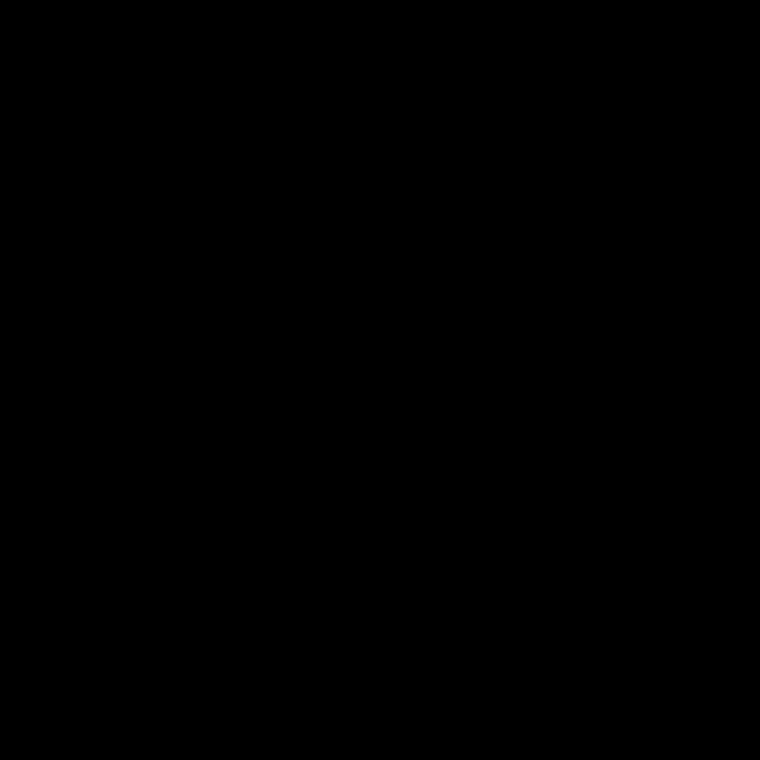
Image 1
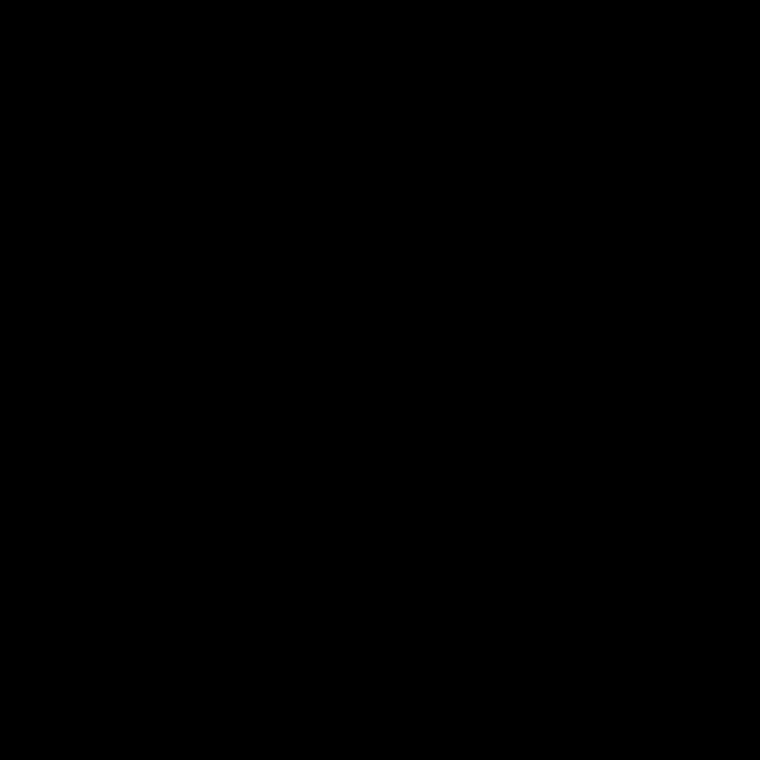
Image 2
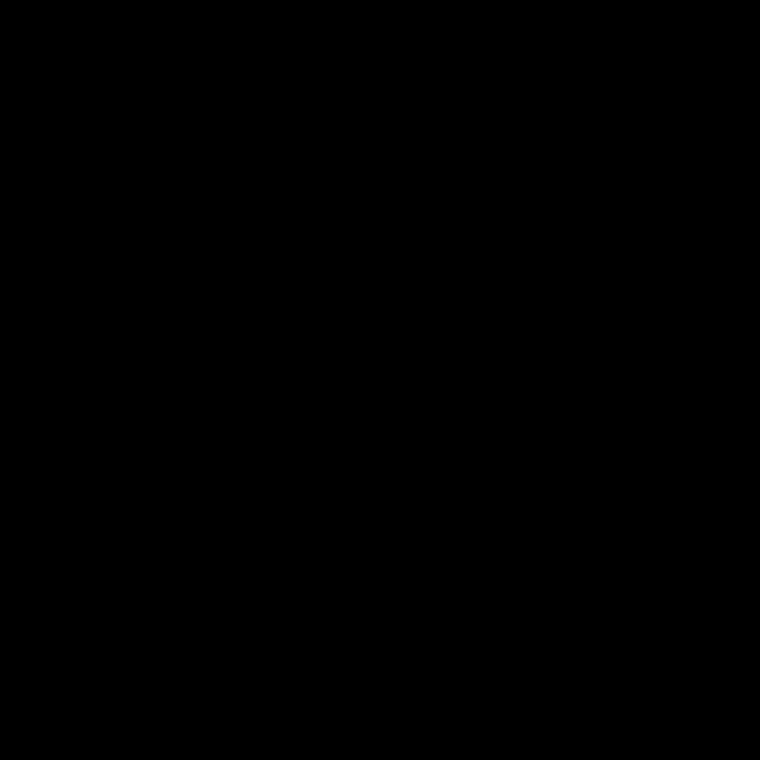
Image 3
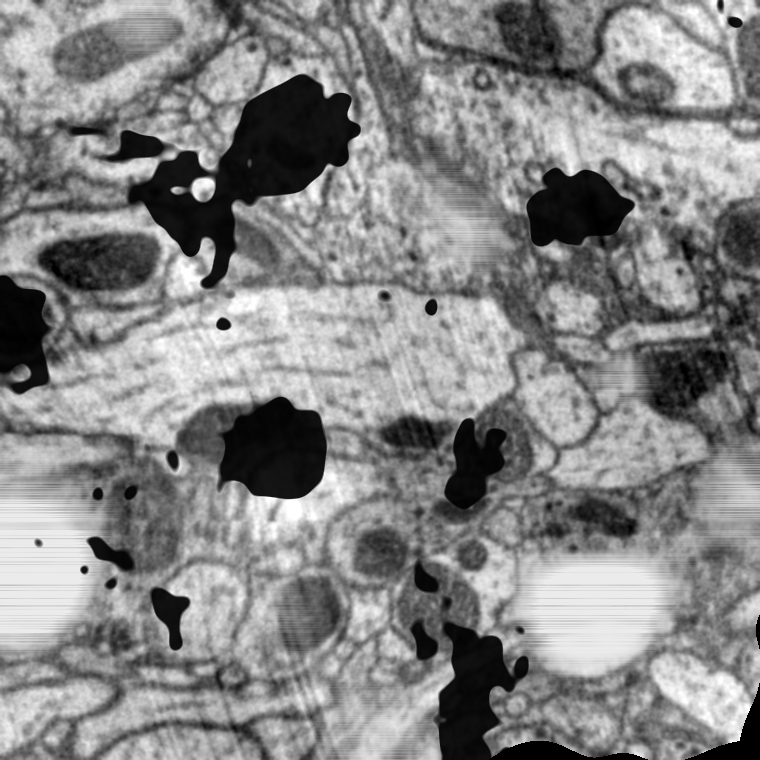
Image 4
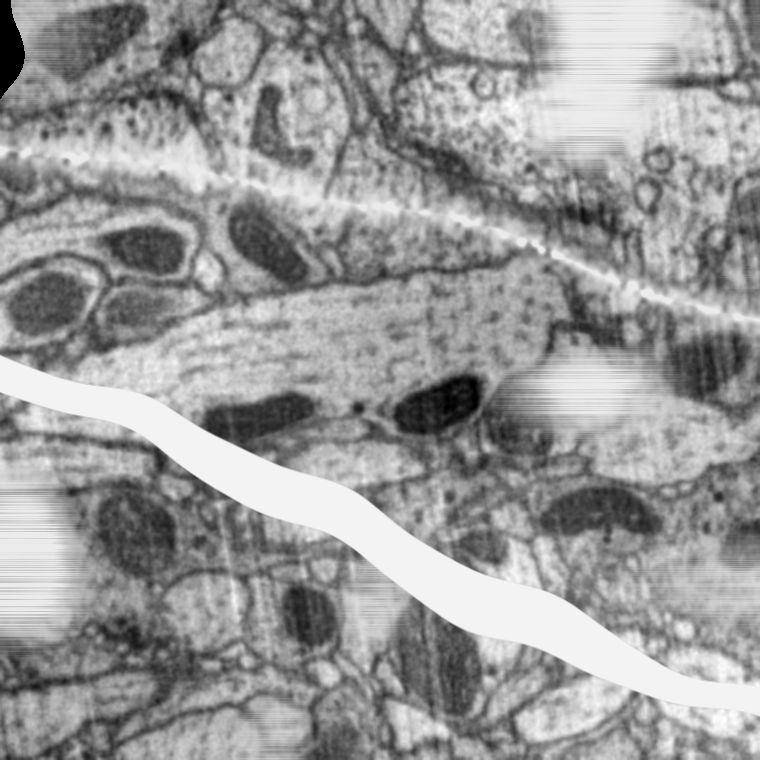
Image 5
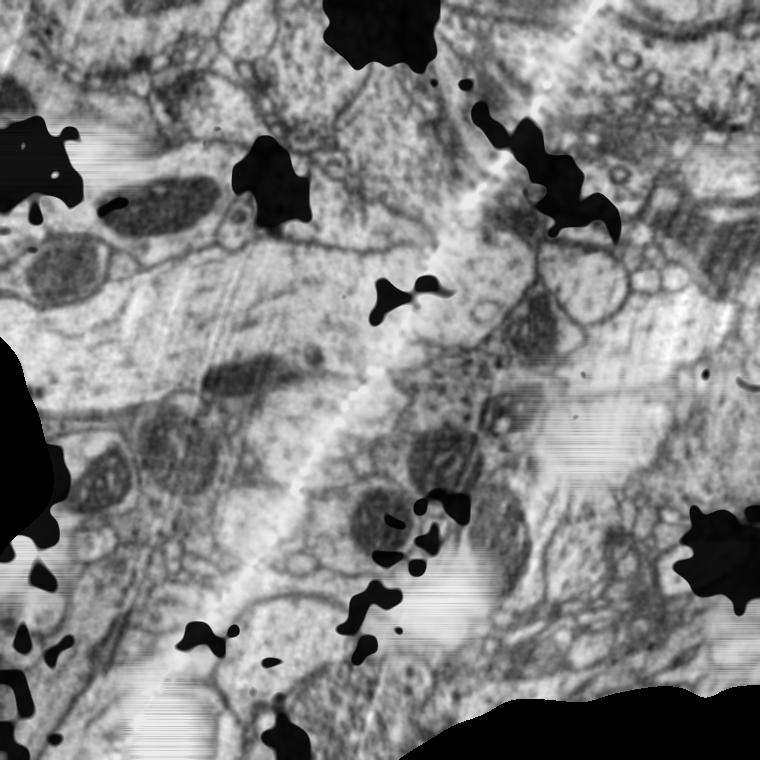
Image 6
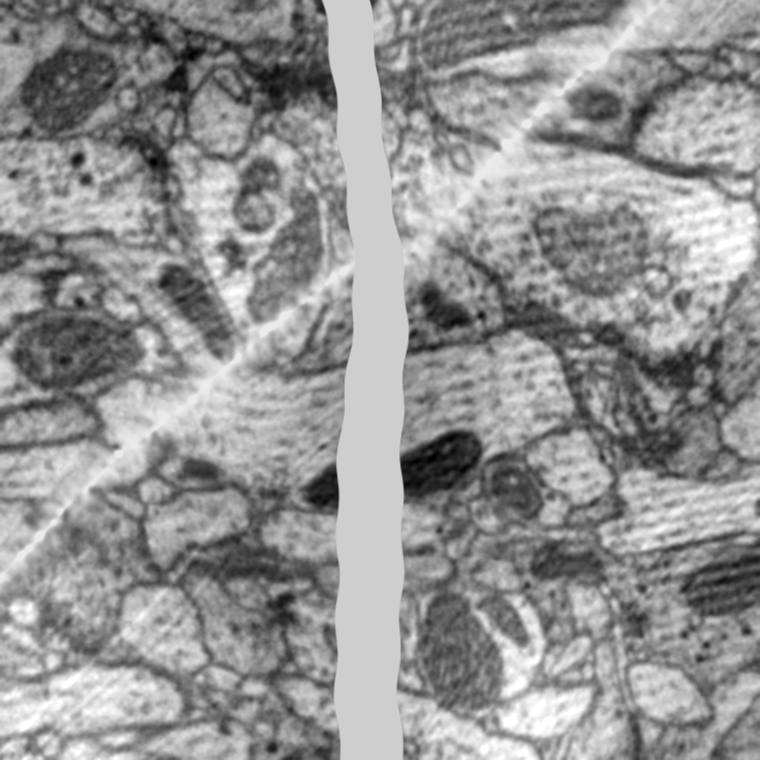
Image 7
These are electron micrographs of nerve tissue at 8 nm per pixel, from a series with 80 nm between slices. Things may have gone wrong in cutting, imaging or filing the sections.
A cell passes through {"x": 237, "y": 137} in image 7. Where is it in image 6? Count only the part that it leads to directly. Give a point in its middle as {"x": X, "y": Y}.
{"x": 248, "y": 31}

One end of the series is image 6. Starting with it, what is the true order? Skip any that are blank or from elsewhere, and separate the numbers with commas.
6, 4, 5, 7

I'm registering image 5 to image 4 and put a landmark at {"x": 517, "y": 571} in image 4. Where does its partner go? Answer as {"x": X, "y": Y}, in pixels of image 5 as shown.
{"x": 535, "y": 566}

